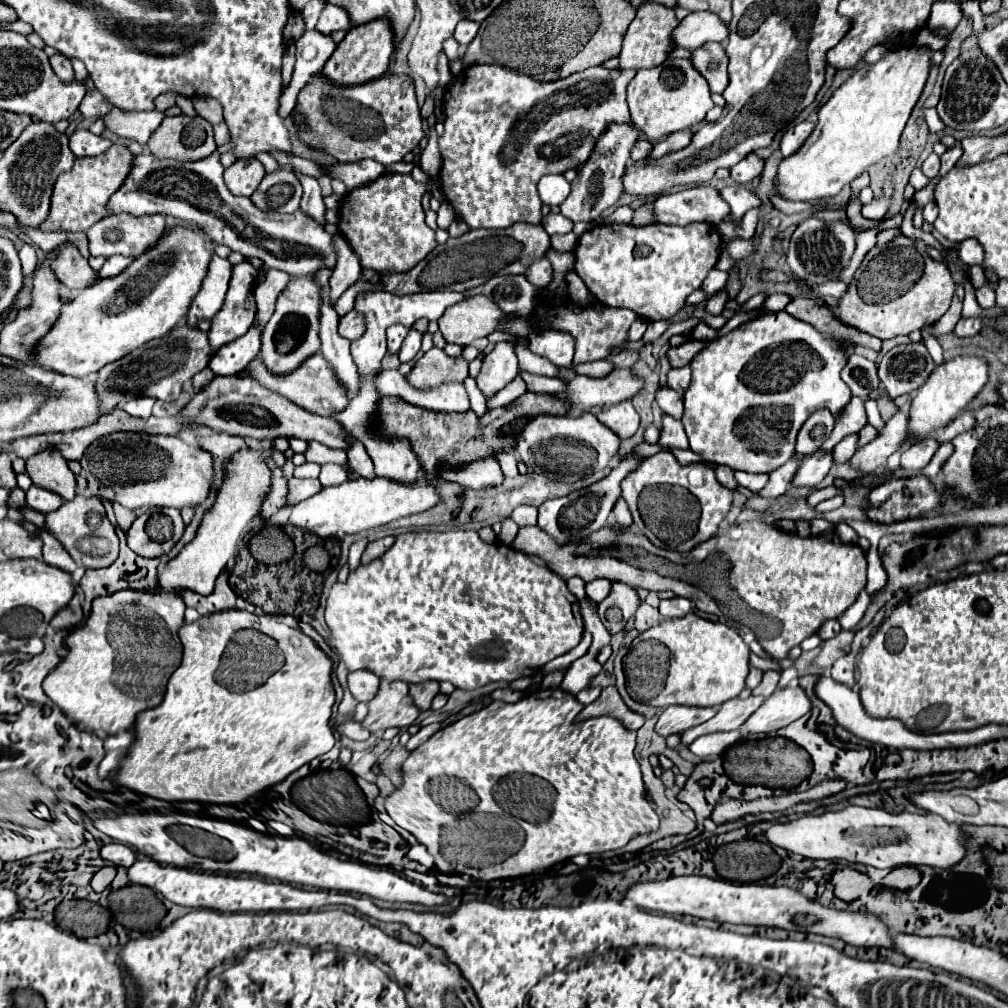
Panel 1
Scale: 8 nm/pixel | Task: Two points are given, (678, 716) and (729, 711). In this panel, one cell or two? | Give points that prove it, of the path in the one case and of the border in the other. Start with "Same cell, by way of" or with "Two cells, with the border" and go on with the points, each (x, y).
Two cells, with the border (681, 733), (687, 731), (687, 729), (696, 727), (701, 723), (706, 723), (709, 719), (711, 719), (711, 717), (714, 717), (717, 714), (718, 707)

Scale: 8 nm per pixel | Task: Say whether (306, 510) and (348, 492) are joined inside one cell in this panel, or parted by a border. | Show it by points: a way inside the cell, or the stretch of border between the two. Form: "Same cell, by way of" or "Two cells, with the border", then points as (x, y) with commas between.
Same cell, by way of (327, 505)

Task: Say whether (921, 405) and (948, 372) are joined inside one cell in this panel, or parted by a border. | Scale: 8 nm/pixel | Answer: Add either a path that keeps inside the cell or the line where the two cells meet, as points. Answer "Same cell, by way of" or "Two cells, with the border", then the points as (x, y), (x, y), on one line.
Same cell, by way of (935, 386)

